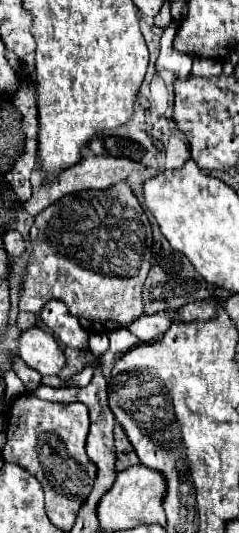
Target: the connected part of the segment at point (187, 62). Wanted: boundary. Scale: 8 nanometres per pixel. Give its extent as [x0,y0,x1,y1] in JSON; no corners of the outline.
[157,25,193,77]

